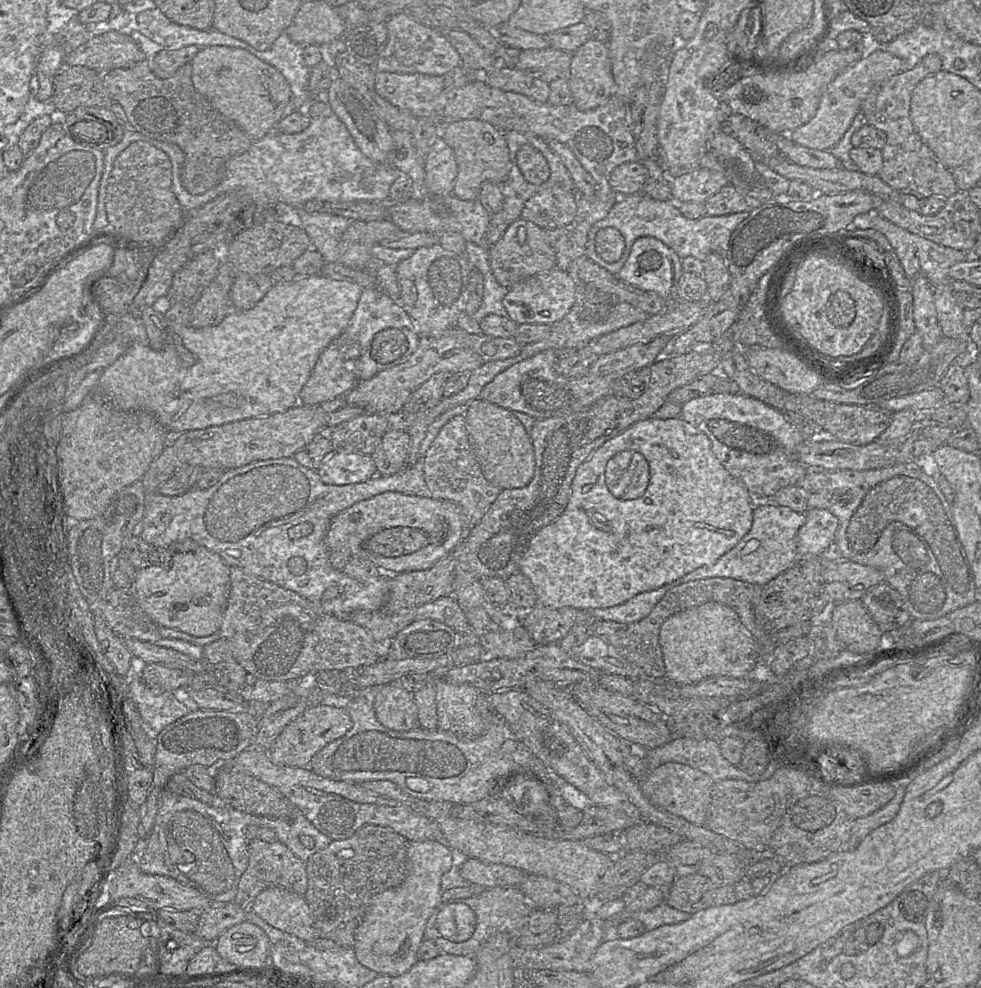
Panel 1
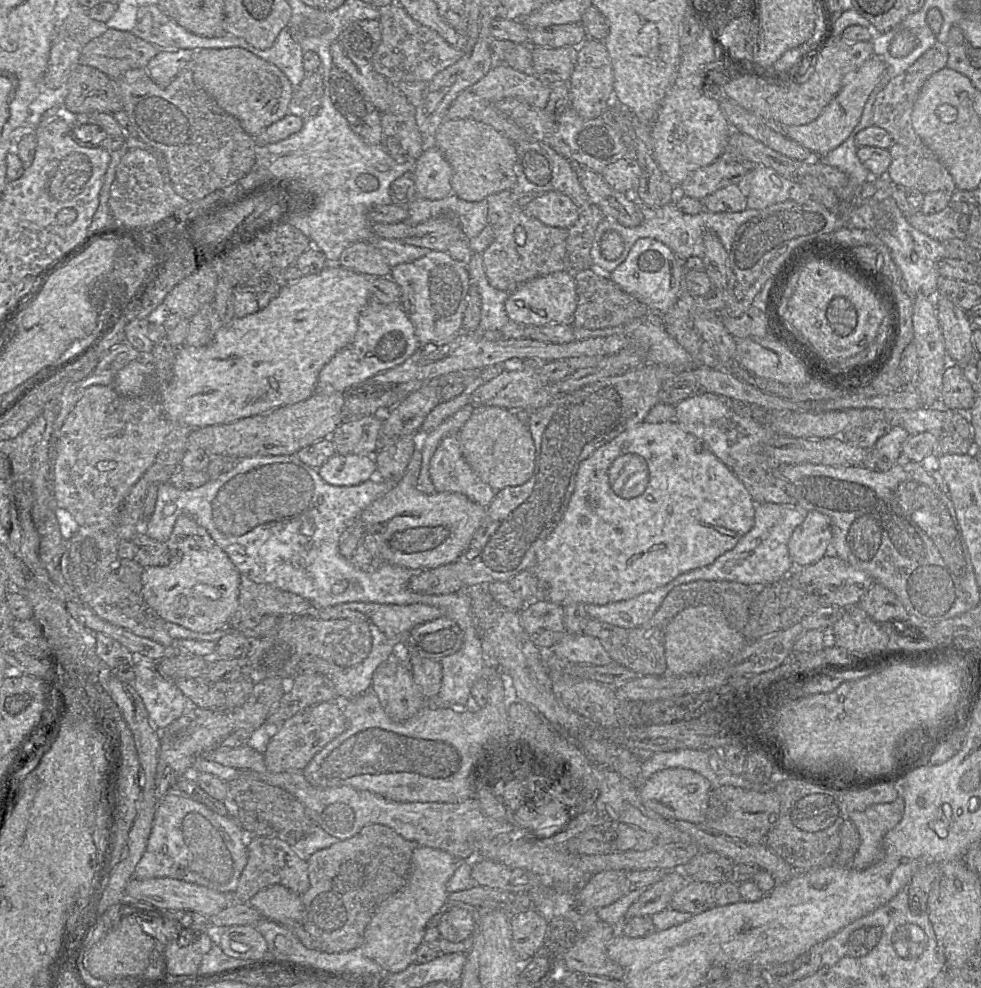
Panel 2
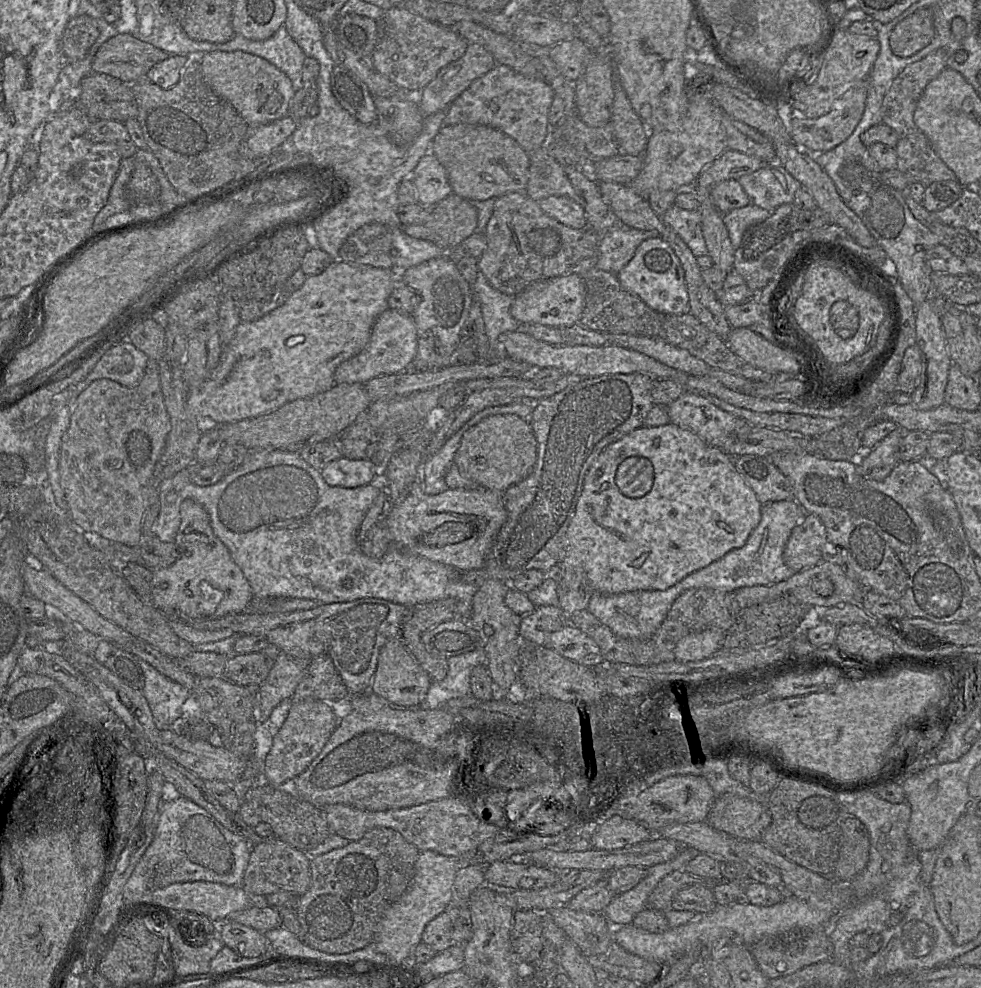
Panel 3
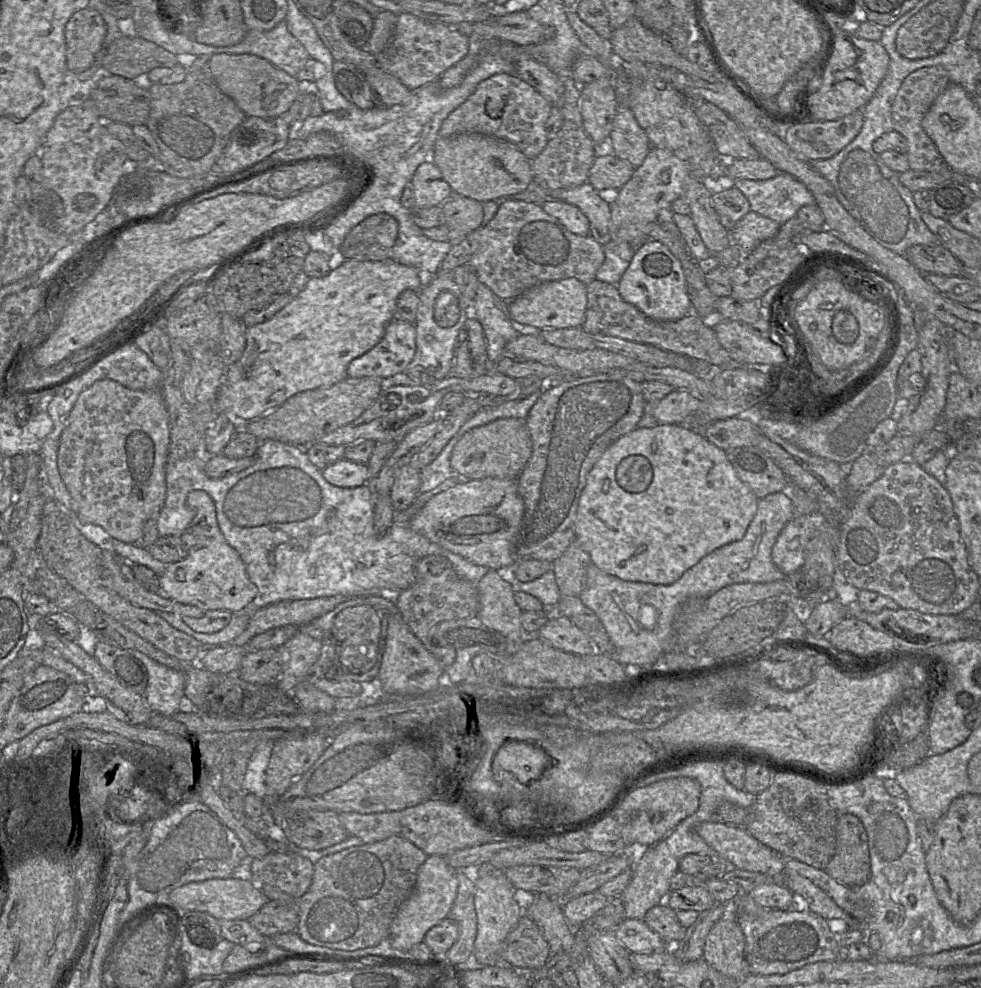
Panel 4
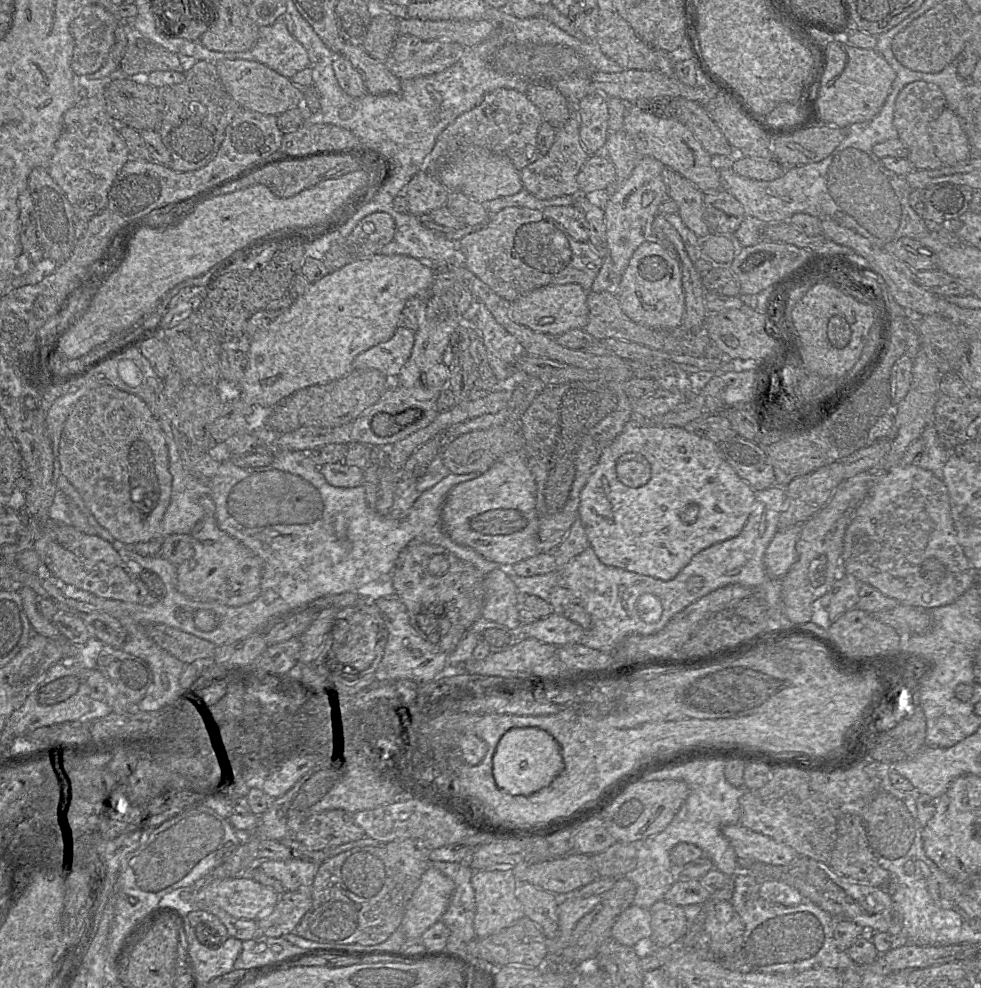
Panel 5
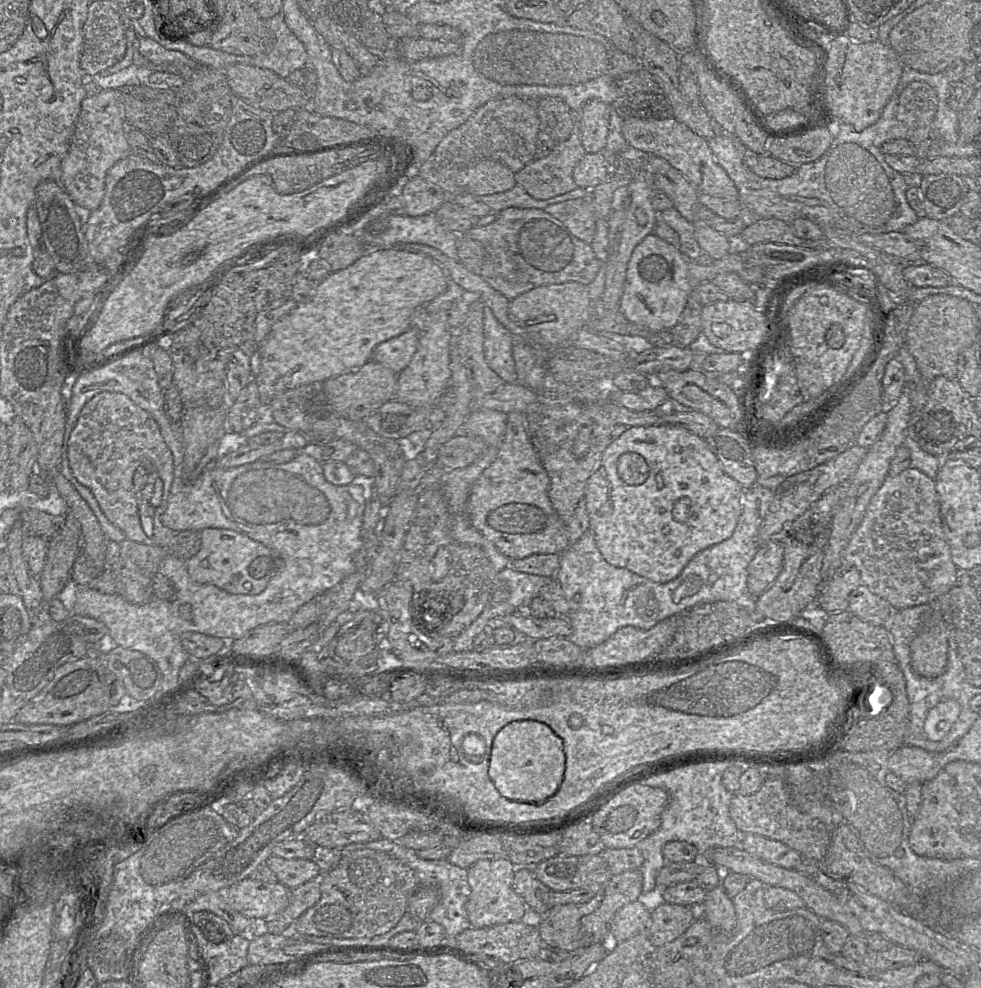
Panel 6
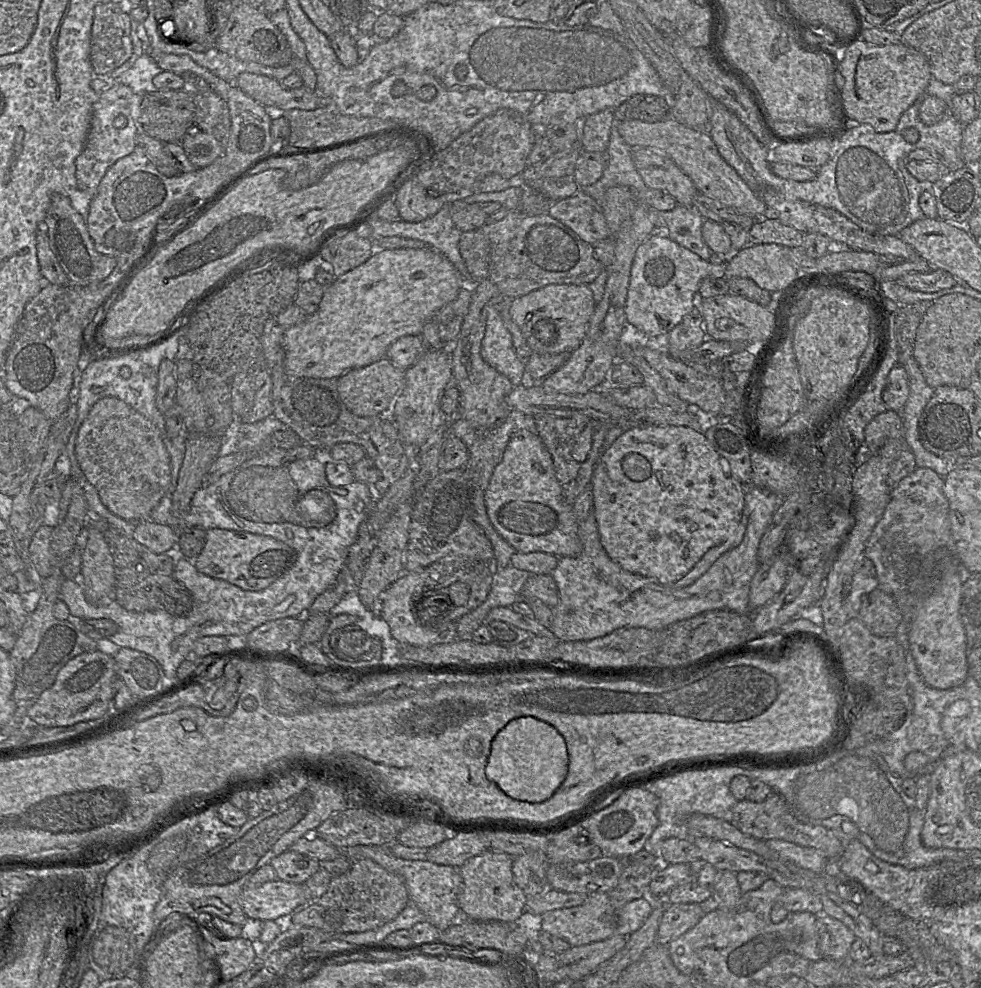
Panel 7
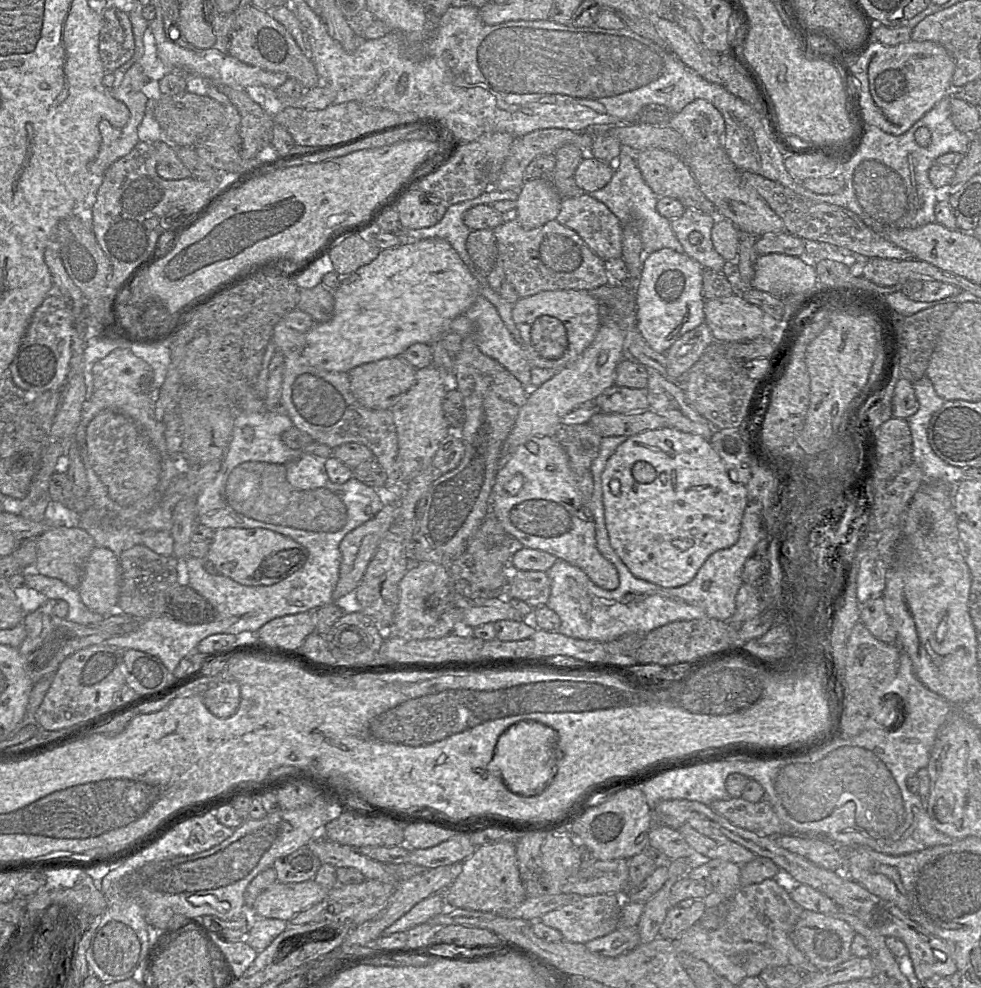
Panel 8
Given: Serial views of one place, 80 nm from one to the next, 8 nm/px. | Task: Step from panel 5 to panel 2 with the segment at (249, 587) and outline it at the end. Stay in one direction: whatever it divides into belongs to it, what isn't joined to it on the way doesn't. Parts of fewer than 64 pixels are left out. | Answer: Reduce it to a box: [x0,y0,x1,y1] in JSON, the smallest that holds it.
[140,514,241,633]

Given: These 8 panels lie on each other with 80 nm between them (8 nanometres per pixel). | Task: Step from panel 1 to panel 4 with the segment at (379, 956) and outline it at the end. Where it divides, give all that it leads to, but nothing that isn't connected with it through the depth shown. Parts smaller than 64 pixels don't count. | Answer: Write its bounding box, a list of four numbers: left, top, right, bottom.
[388,855,458,951]

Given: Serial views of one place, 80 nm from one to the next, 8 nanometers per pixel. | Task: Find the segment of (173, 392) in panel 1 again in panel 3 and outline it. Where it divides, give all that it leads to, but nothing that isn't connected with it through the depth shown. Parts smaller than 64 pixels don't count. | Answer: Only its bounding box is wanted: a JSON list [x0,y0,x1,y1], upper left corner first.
[186,261,401,432]

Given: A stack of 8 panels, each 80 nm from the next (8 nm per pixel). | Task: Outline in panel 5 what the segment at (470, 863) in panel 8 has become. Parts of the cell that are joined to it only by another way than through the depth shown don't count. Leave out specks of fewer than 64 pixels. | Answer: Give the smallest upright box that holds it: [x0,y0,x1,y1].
[471,868,525,938]

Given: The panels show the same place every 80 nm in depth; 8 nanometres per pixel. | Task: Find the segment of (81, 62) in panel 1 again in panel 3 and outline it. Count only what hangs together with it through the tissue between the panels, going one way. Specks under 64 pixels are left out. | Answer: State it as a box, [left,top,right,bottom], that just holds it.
[91,34,170,84]

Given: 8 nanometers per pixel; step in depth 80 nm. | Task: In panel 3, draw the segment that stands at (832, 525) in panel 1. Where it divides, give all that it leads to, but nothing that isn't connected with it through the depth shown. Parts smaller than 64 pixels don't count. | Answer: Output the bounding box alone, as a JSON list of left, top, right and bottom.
[783,513,829,572]

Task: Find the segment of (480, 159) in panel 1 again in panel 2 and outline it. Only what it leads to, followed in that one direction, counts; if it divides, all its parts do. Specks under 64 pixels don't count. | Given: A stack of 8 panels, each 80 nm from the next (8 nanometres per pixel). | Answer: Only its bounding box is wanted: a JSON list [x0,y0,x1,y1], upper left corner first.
[433,119,516,202]

